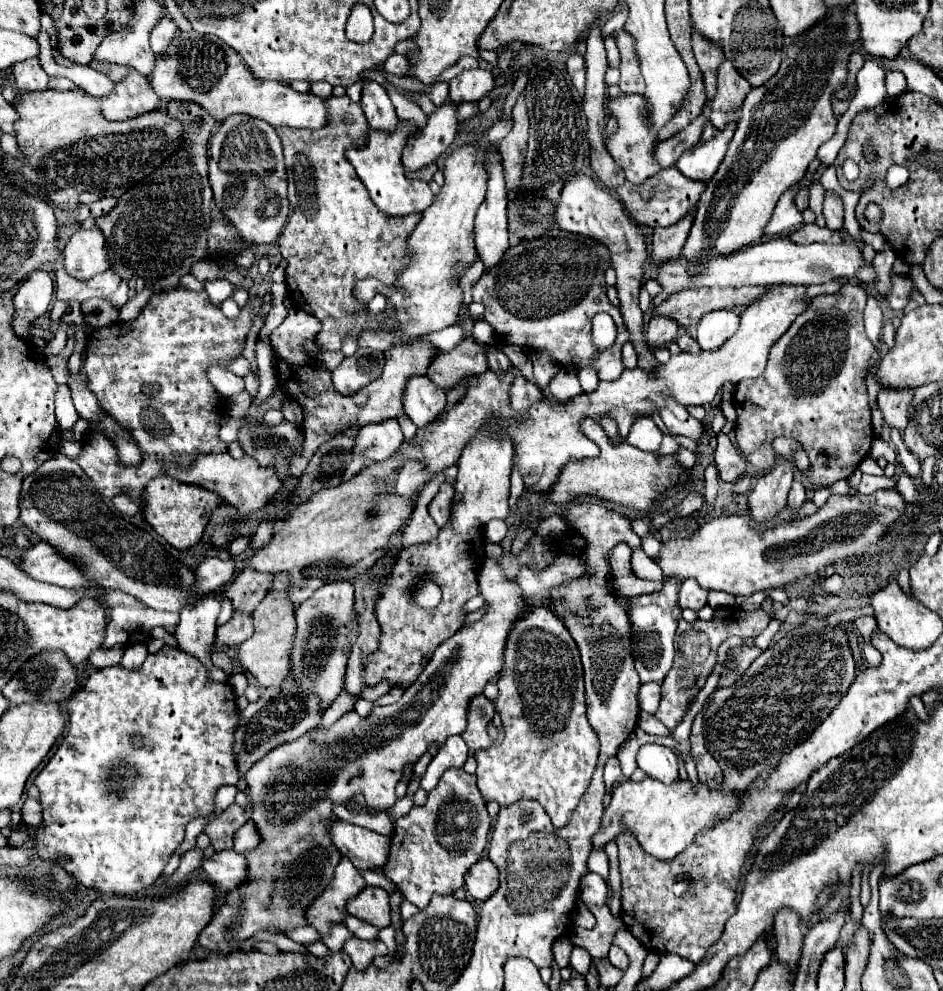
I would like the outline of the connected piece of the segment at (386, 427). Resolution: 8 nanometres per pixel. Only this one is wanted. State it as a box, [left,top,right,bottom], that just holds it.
[353,418,403,462]

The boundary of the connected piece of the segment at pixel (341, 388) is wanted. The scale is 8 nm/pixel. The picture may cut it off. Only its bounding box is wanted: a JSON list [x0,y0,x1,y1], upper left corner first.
[333,348,383,396]

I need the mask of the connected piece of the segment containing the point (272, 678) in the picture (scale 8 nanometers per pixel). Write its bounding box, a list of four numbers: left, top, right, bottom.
[237,574,295,688]

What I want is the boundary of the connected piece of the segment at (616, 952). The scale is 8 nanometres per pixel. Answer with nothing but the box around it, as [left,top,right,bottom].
[609,946,629,970]

